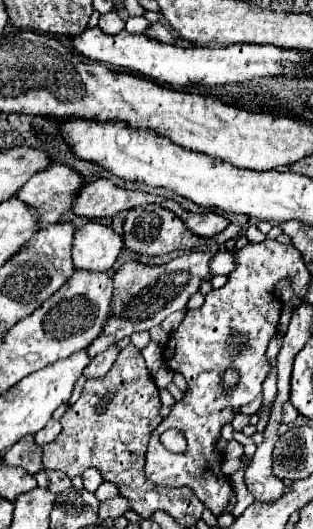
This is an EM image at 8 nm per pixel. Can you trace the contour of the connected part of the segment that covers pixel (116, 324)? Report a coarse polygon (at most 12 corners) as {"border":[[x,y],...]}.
{"border":[[215,253],[167,265],[129,261],[113,275],[111,323],[87,347],[115,341],[187,307]]}

